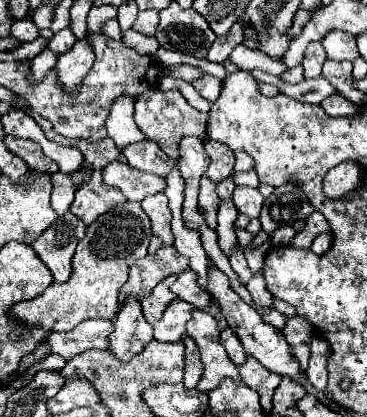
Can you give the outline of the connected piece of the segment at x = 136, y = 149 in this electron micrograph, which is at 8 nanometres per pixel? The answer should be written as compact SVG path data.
M149 139L131 143L123 147L121 153L127 159L127 163L133 165L135 169L147 171L159 177L165 177L165 173L169 173L169 169L175 165L175 161L167 157L155 141L149 141Z

